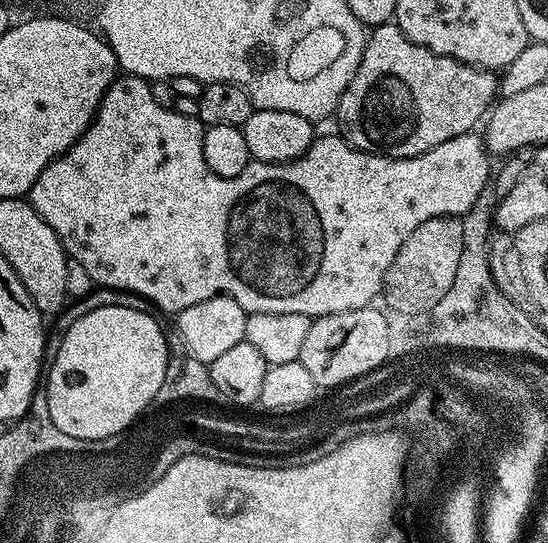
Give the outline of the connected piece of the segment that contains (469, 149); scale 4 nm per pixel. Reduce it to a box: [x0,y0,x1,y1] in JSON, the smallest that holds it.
[29,74,491,320]

